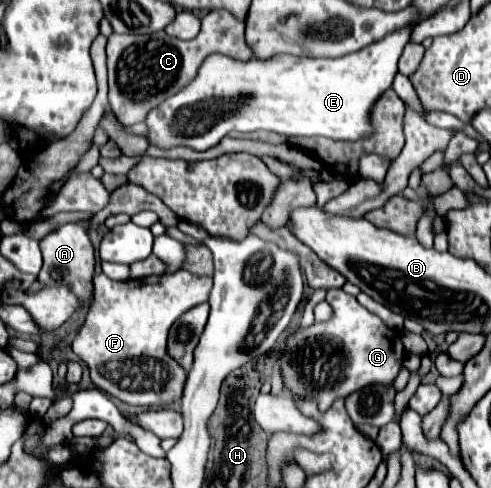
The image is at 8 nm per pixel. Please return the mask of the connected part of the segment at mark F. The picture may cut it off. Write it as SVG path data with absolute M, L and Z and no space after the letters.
M181 268L175 274L117 282L99 274L93 278L93 286L91 308L71 344L73 352L87 362L93 384L105 394L145 410L179 402L187 372L169 354L167 336L179 316L207 302L211 276L197 276Z

